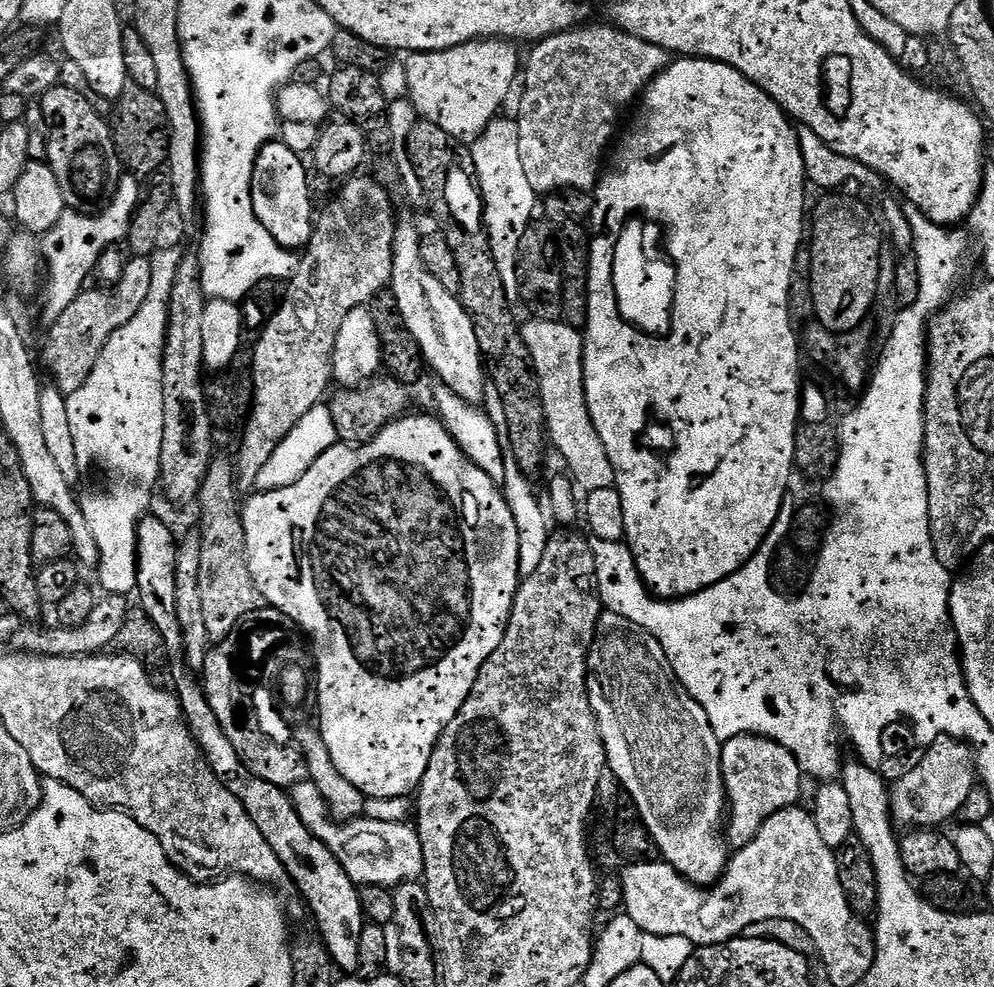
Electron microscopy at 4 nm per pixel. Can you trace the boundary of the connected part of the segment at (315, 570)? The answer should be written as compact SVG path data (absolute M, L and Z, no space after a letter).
M405 414L392 424L386 425L380 433L372 440L367 440L364 444L355 446L343 442L337 442L333 448L326 450L326 454L322 454L322 458L318 458L318 462L314 462L314 466L310 466L310 470L306 470L306 474L302 474L302 478L298 478L298 482L294 482L285 488L279 488L273 492L257 491L256 496L252 496L248 501L242 504L242 519L244 522L244 533L246 534L246 546L248 547L248 561L250 562L250 574L254 574L254 582L258 586L258 590L262 590L265 601L271 607L277 608L280 612L284 612L300 627L301 633L305 637L309 636L310 647L316 657L316 670L314 673L314 700L320 703L320 722L318 721L318 729L322 738L325 740L326 748L329 750L330 758L338 772L346 778L347 782L352 782L354 786L361 791L366 798L398 798L399 796L411 797L417 791L422 782L422 778L426 774L426 766L430 766L430 758L432 751L436 748L436 743L440 741L440 735L446 730L446 726L458 714L458 710L462 710L462 706L466 702L466 698L470 694L470 690L474 686L474 682L478 678L478 674L482 670L482 666L490 658L490 654L494 654L494 650L498 650L498 646L502 642L502 638L506 634L506 626L508 619L512 613L512 603L516 597L516 592L520 589L520 555L518 554L518 526L514 522L514 514L511 513L510 506L504 497L501 485L497 481L491 480L485 472L478 470L478 466L474 466L474 462L470 462L470 458L466 458L466 454L454 442L454 438L446 430L446 426L435 415L432 416L412 416L413 414Z

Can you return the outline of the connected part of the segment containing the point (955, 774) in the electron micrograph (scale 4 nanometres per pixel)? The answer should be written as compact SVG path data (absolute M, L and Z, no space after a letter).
M940 736L923 749L923 754L922 762L890 788L891 819L897 825L905 824L903 827L908 830L944 826L951 816L959 813L962 802L966 802L970 790L978 784L976 759L963 740Z

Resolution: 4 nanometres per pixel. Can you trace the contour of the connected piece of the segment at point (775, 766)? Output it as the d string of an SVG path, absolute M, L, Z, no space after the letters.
M742 735L723 741L720 766L726 797L726 840L733 849L745 848L758 834L764 820L778 810L801 803L802 773L794 754L765 736Z

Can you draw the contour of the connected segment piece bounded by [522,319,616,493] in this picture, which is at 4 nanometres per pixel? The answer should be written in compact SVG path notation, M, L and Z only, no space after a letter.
M529 319L523 325L524 341L532 356L532 366L540 383L540 397L544 407L546 436L564 459L567 475L577 489L585 493L606 490L616 483L616 471L594 430L584 389L584 338L581 329L560 320Z

